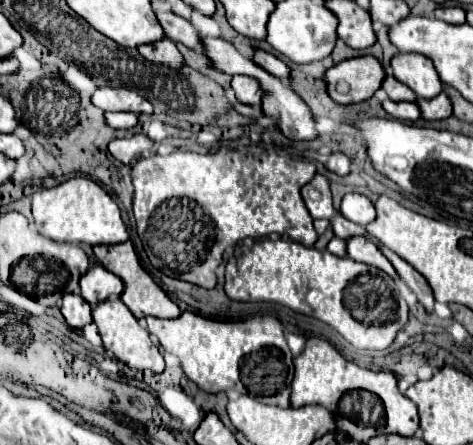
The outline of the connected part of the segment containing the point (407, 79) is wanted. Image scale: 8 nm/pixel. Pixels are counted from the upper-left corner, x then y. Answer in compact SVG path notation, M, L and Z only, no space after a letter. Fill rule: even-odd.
M398 53L392 57L394 77L408 85L418 99L434 99L442 91L442 81L434 63L420 53Z

